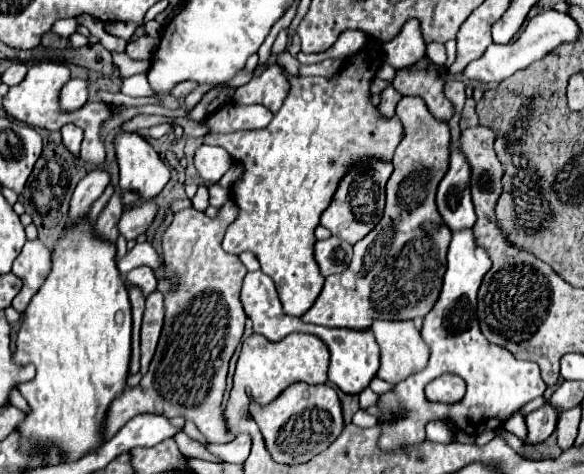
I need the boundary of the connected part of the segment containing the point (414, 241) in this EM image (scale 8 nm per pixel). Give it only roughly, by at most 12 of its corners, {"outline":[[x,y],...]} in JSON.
{"outline":[[403,97],[383,219],[305,323],[425,317],[451,231],[435,191],[451,133]]}

